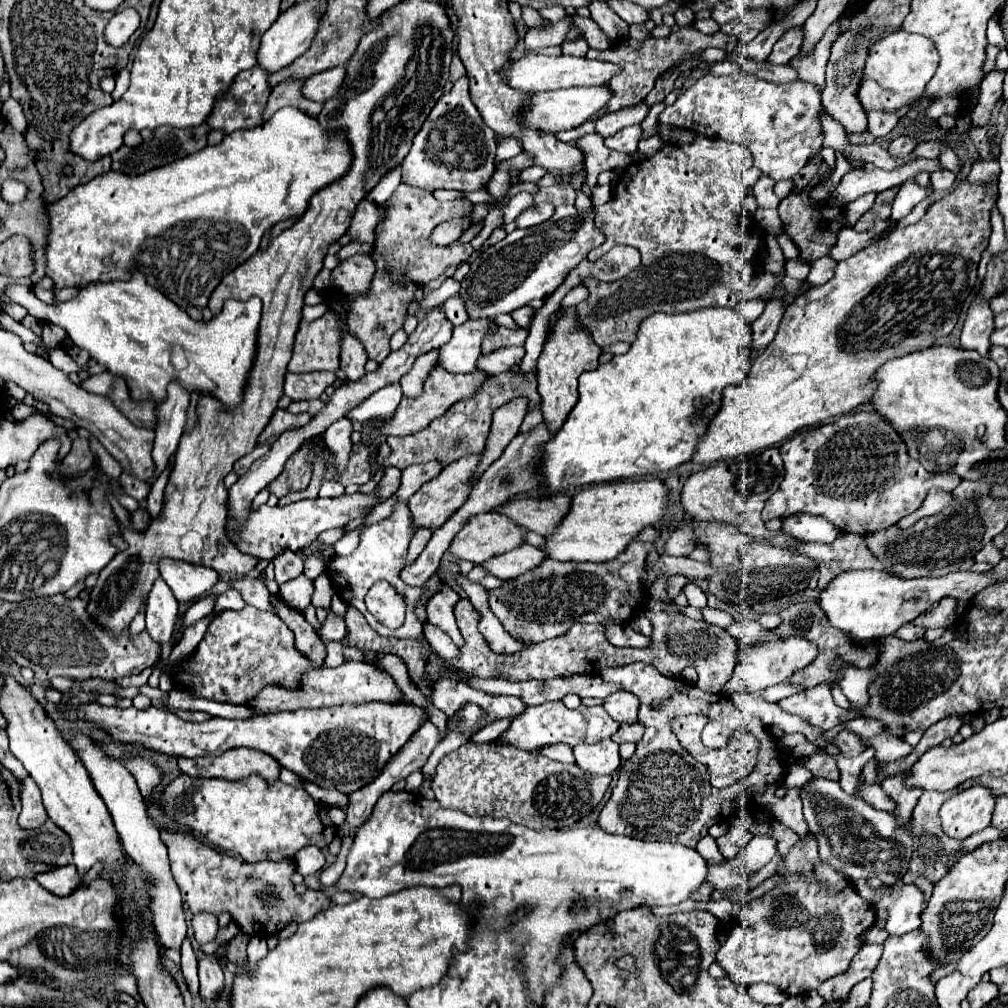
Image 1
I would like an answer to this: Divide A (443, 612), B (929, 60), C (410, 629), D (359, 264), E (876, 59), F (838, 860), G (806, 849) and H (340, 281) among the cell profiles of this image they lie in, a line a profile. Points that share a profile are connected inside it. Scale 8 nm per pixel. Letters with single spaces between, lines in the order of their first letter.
A
B E
C
D H
F
G

